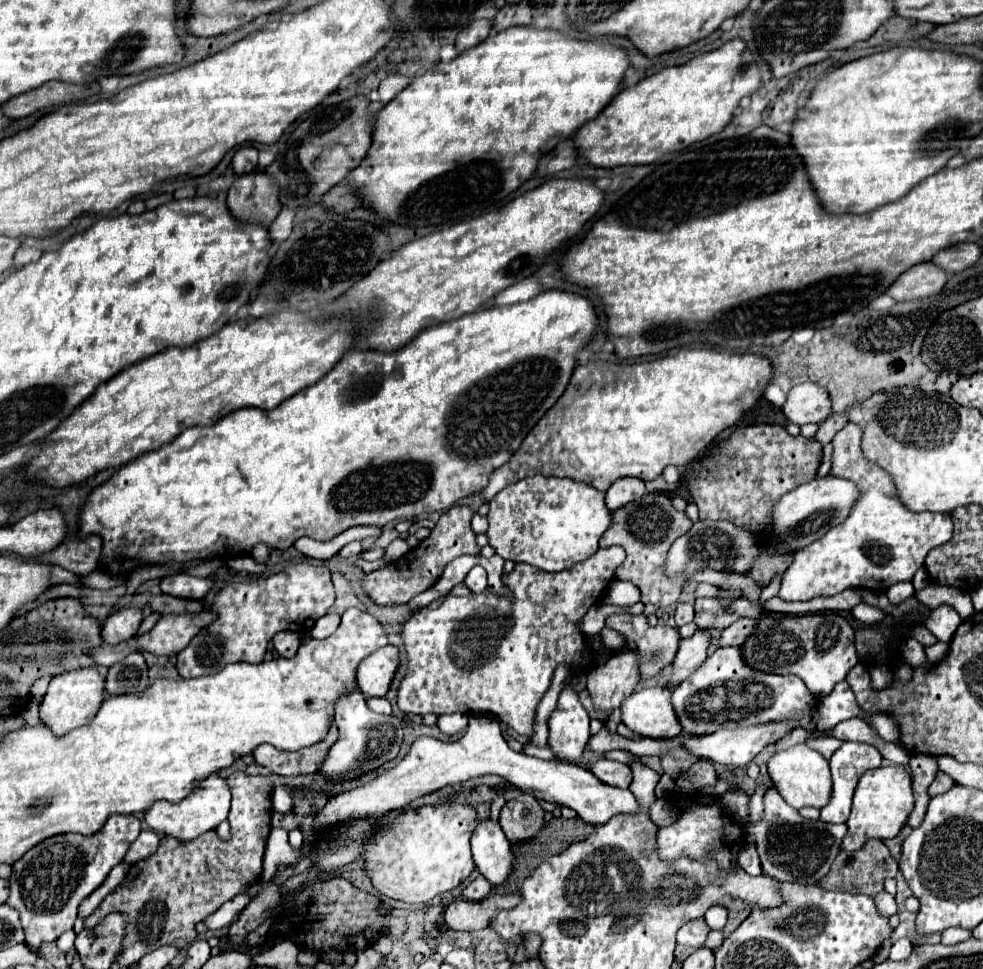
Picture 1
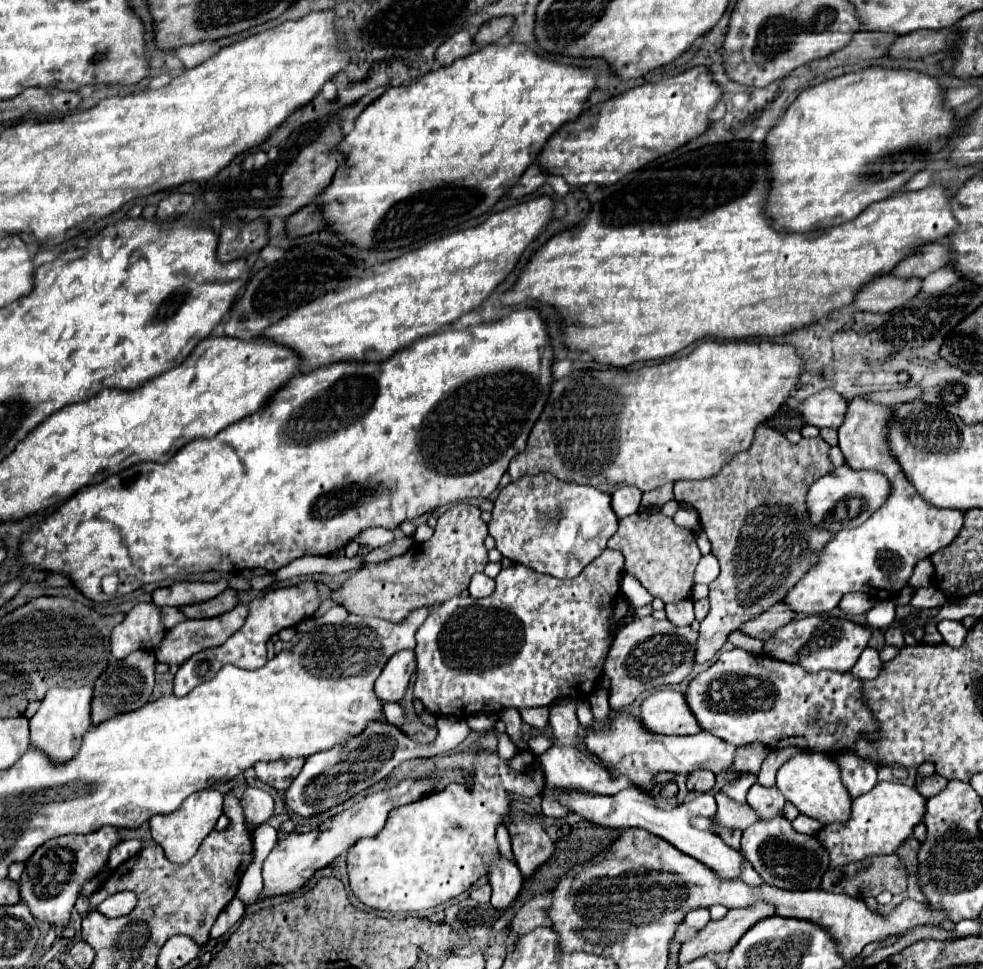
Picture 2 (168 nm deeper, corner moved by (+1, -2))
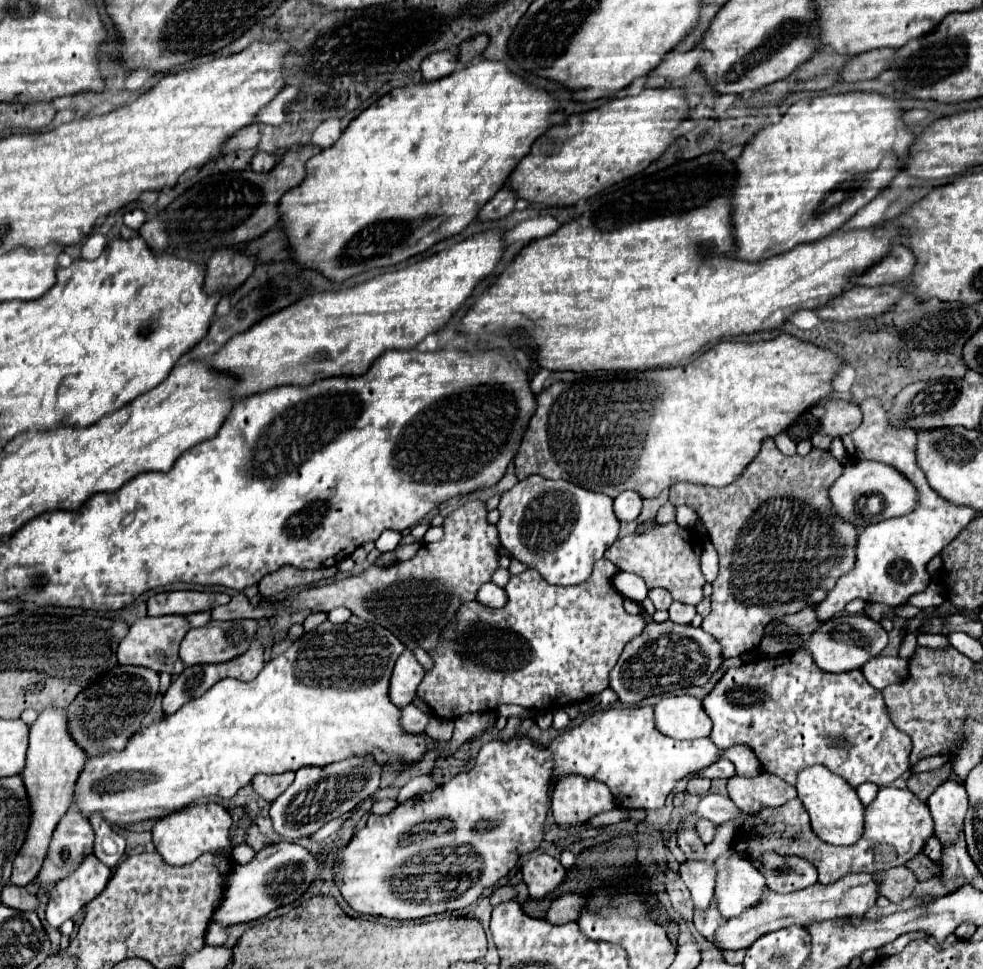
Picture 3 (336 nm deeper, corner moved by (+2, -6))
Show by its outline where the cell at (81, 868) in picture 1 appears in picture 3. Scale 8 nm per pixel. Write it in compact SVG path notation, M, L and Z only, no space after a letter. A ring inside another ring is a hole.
M72 805L52 835L42 871L36 877L38 885L52 889L58 879L70 875L80 865L80 861L92 853L92 845L94 831L78 807Z

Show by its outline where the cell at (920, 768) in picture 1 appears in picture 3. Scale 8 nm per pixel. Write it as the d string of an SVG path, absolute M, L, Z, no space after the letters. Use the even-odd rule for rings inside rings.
M936 837L928 839L928 843L926 843L926 847L924 847L924 851L922 851L922 853L924 853L924 855L928 855L932 861L940 863L940 859L942 859L942 845L940 845L940 841L938 841Z

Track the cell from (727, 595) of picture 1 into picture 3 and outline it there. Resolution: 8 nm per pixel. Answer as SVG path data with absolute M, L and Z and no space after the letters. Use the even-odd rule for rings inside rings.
M770 439L762 443L760 453L746 467L742 477L726 487L688 483L676 483L670 487L670 503L676 507L690 505L696 509L698 517L708 529L712 545L720 555L720 573L712 583L712 611L708 617L704 617L702 629L716 637L726 659L758 647L764 637L764 627L770 621L824 601L836 581L854 567L854 547L860 533L856 525L832 511L832 501L828 497L828 489L842 475L842 471L844 467L830 455L830 451L812 449L806 457L788 457L782 455Z

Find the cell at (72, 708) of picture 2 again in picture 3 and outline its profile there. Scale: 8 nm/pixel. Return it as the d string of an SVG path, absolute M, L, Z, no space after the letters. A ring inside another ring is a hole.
M50 707L42 711L36 723L30 727L30 747L26 757L26 769L22 773L24 787L30 799L32 817L30 817L30 827L26 831L26 841L14 859L14 869L12 869L14 885L26 887L38 877L44 857L48 853L52 833L72 803L74 785L78 781L78 775L82 773L84 763L86 763L86 753L74 743L74 739L70 739L70 733L66 731L64 709Z

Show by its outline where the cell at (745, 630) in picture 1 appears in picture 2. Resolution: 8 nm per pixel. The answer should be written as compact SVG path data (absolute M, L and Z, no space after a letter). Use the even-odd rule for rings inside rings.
M775 603L773 607L769 607L763 615L751 619L751 621L745 621L741 625L741 633L753 637L753 639L769 639L779 627L787 625L791 619L793 619L793 611L785 605L785 603Z

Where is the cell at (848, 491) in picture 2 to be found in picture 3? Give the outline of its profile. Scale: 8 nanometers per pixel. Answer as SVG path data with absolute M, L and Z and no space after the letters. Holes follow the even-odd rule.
M852 461L846 463L844 473L830 487L830 499L838 515L846 521L852 521L858 529L864 529L872 523L880 523L890 517L908 515L916 509L918 491L910 479L886 463L878 461Z

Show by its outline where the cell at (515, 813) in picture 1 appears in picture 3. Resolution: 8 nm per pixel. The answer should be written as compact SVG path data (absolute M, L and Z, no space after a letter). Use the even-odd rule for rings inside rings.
M536 855L522 865L522 875L530 897L544 899L564 881L566 869L550 855Z

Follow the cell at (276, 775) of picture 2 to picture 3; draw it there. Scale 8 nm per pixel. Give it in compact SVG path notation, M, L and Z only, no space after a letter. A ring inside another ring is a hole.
M282 773L282 775L256 775L252 779L252 787L258 797L266 801L274 801L278 795L282 795L288 785L294 781L294 773Z

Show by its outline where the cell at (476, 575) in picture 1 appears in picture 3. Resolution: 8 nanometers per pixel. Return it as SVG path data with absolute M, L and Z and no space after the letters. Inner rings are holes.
M486 583L482 585L482 589L478 591L478 597L476 597L482 605L486 607L492 607L492 609L500 609L506 605L506 591L494 583Z

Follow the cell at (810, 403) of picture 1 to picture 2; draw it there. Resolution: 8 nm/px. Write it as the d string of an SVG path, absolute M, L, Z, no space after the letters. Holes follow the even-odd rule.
M823 389L801 401L799 413L813 427L839 427L847 411L847 401L835 389Z

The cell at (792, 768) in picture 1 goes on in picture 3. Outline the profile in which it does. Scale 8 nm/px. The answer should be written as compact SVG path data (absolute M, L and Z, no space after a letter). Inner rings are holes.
M824 765L808 767L798 773L796 783L798 799L804 803L806 811L810 813L812 831L830 845L852 845L864 833L864 805L858 799L856 789L846 783L846 779L834 775Z

